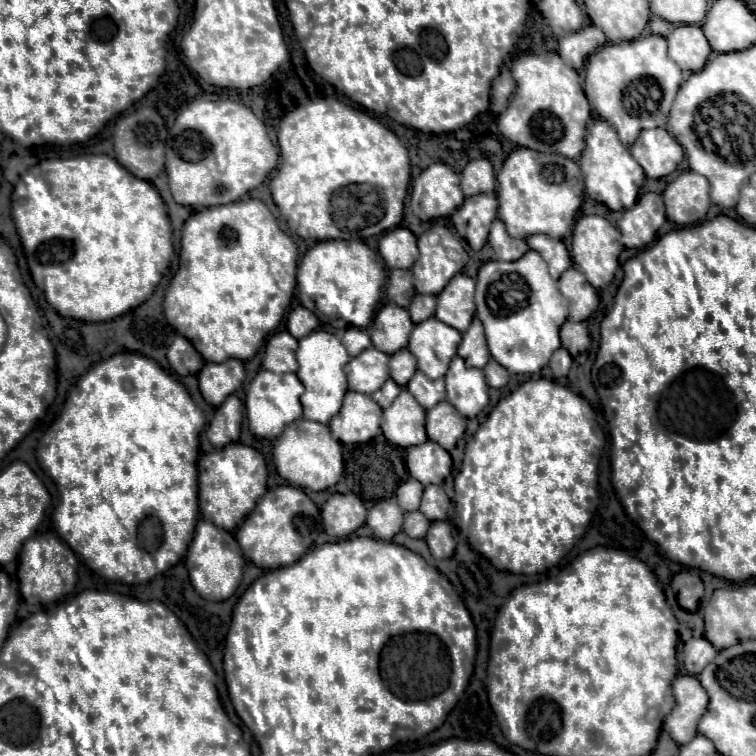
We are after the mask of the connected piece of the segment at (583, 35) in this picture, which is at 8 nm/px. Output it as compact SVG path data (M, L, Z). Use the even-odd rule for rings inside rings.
M590 24L578 32L572 32L564 38L560 38L558 54L566 64L580 70L584 66L584 60L602 44L606 44L604 32L600 28L596 28L594 24Z

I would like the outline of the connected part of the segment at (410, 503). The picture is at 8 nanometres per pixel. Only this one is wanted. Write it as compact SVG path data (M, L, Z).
M408 478L406 482L402 482L400 488L396 490L396 498L398 498L400 508L404 508L404 512L418 510L418 506L420 506L420 498L422 498L422 492L424 492L424 486L422 486L418 480Z

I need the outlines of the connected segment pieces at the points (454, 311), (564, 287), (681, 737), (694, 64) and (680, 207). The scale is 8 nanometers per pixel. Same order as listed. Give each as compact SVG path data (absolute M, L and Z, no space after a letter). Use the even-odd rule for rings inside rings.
M456 274L438 294L436 318L464 332L474 318L474 280L466 274Z
M568 268L560 280L558 280L560 292L564 294L566 300L570 300L570 318L574 322L586 320L600 304L598 292L584 280L584 274L578 272L576 268Z
M686 674L672 682L672 696L676 704L664 720L664 730L682 746L696 736L696 724L708 708L708 694L696 676Z
M696 24L676 26L674 32L668 36L668 56L684 70L684 72L698 72L710 54L710 44Z
M692 170L682 172L664 190L666 216L678 226L690 226L702 220L710 208L708 180Z

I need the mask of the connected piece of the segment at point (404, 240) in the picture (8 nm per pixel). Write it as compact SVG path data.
M402 226L392 228L380 238L378 252L390 270L392 268L412 268L418 256L416 236L408 228L402 228Z

